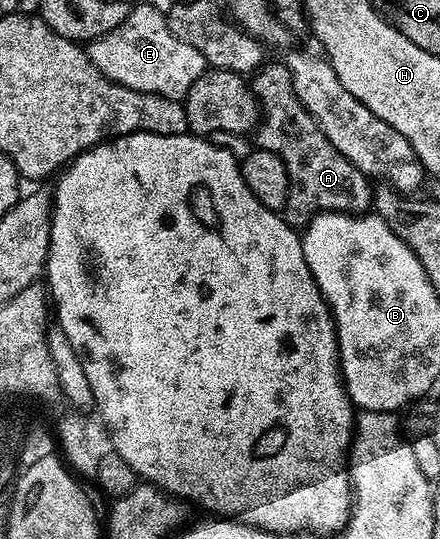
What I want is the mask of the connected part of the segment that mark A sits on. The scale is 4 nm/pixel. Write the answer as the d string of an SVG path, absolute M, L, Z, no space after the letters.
M263 64L253 74L252 88L260 106L260 120L256 126L257 148L274 152L287 168L290 186L285 216L291 222L302 223L316 213L367 212L372 205L371 182L351 161L344 159L344 155L340 155L332 143L328 143L314 117L294 93L290 72L285 64Z

